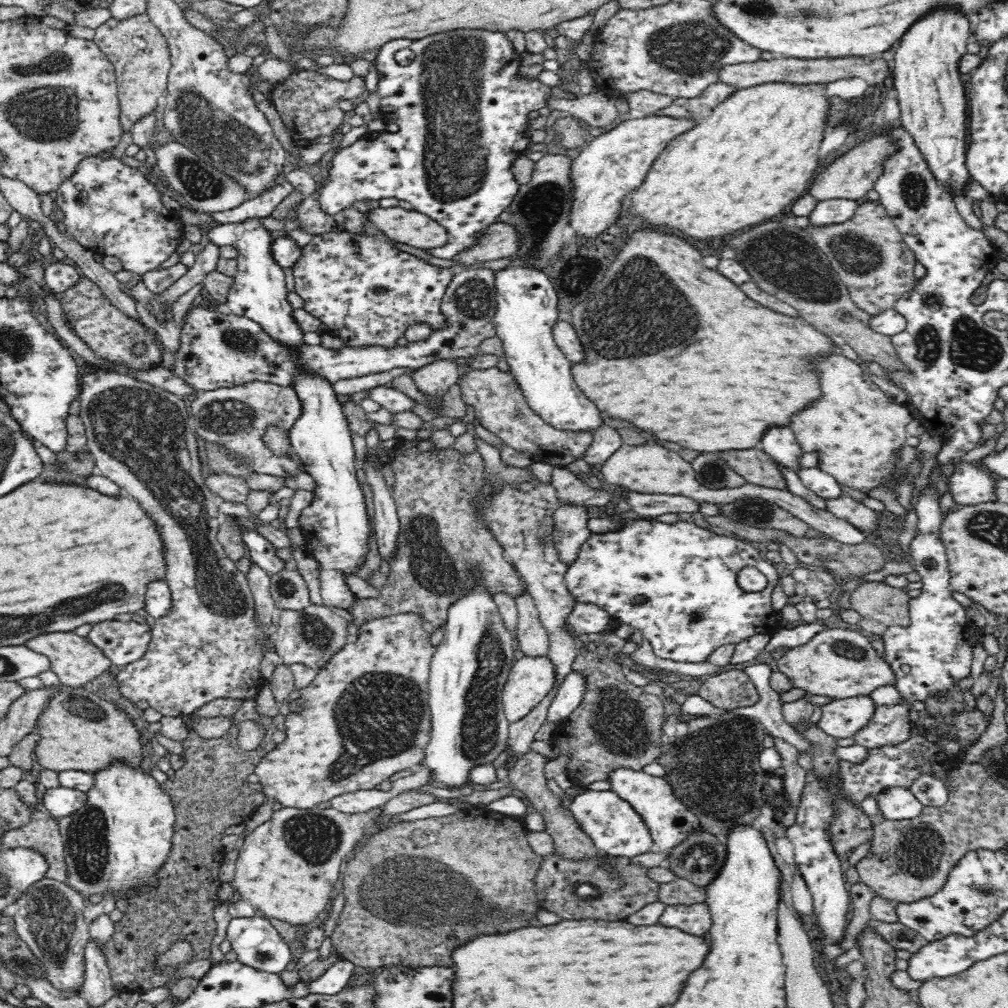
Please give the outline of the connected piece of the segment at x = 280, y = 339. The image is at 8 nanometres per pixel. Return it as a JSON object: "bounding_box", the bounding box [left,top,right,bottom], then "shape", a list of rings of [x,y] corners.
{"bounding_box":[208,218,304,353],"shape":[[[253,218],[244,222],[219,224],[209,229],[208,238],[216,246],[231,246],[238,251],[237,272],[230,287],[226,306],[238,316],[245,316],[258,323],[274,341],[299,353],[304,342],[304,332],[296,322],[294,309],[289,303],[285,285],[284,270],[272,259],[270,246],[277,234],[262,227],[260,219]]]}

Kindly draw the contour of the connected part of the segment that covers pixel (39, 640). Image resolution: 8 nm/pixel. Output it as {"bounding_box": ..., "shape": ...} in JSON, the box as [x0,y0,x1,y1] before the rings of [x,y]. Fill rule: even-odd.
{"bounding_box":[24,631,112,686],"shape":[[[74,631],[36,634],[34,638],[26,640],[24,645],[48,657],[49,669],[56,673],[61,685],[85,686],[96,676],[106,674],[112,665],[111,660],[97,646],[94,646],[88,637],[79,636]]]}

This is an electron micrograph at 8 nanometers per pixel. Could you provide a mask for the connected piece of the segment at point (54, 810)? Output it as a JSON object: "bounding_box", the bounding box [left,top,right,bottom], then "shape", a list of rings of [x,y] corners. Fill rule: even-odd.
{"bounding_box":[42,787,86,819],"shape":[[[63,787],[46,788],[42,796],[42,809],[55,819],[68,816],[86,802],[86,793]]]}

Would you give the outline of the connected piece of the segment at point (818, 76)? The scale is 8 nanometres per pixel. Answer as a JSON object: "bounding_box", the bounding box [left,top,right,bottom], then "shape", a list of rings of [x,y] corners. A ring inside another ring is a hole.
{"bounding_box":[719,55,891,88],"shape":[[[881,55],[875,57],[852,57],[852,58],[820,58],[798,59],[782,58],[781,60],[760,60],[752,63],[727,65],[719,71],[719,81],[734,87],[750,88],[766,84],[766,82],[791,82],[792,84],[827,84],[836,80],[856,77],[865,80],[869,86],[878,84],[887,78],[891,71],[890,62],[884,60]]]}

